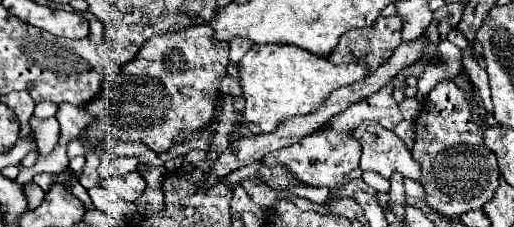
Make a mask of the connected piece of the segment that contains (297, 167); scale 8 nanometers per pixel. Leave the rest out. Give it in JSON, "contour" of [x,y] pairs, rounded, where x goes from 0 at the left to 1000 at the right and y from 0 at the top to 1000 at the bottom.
{"contour":[[[759,348],[739,401],[732,401],[720,427],[712,427],[712,436],[681,463],[673,489],[650,507],[638,533],[638,559],[630,559],[626,577],[615,577],[615,586],[591,604],[588,621],[556,648],[556,656],[541,656],[533,674],[521,674],[510,709],[518,727],[537,727],[537,718],[556,727],[595,815],[607,815],[607,824],[638,824],[642,841],[661,833],[665,824],[665,797],[669,797],[669,771],[677,753],[693,744],[696,736],[696,709],[700,709],[700,683],[696,683],[700,674],[700,639],[685,604],[689,568],[704,533],[732,533],[743,559],[759,559],[759,568],[770,559],[782,533],[782,498],[774,480],[774,454],[763,427],[763,392],[767,392],[767,357]]]}

